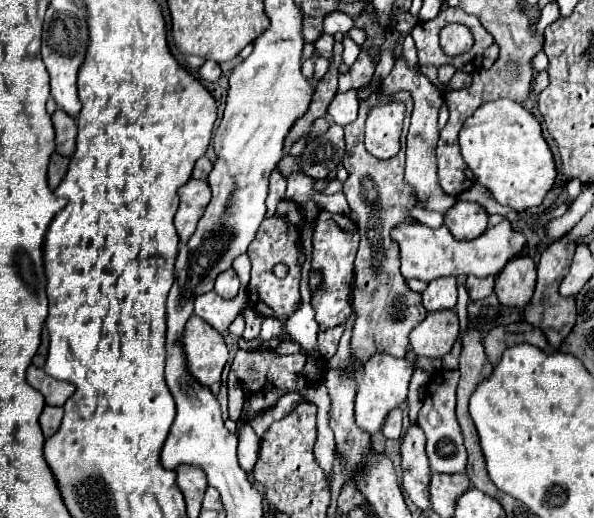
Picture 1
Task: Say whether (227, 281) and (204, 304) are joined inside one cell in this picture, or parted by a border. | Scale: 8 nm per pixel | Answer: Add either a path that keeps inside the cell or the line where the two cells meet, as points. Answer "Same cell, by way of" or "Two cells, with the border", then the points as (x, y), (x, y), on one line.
Two cells, with the border (214, 290), (215, 293), (223, 297), (223, 299), (232, 299), (238, 295), (241, 285)

